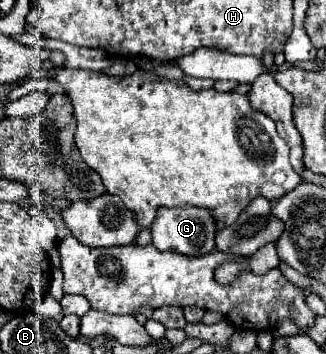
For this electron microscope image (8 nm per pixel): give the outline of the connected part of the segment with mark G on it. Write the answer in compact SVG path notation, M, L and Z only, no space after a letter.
M182 206L182 208L158 208L154 224L150 226L152 244L156 250L178 252L184 256L202 256L214 250L214 234L216 234L216 220L210 210L196 208L196 206Z

